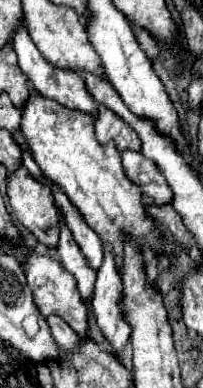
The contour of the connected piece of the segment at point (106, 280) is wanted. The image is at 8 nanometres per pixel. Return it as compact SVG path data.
M105 247L105 259L97 271L91 307L99 329L105 333L107 341L117 353L121 353L131 335L131 327L125 321L121 301L123 301L121 275L115 263L115 255L111 253L111 249Z

